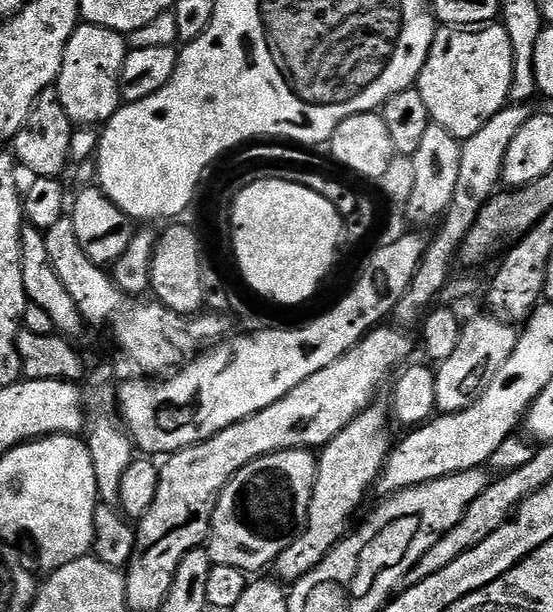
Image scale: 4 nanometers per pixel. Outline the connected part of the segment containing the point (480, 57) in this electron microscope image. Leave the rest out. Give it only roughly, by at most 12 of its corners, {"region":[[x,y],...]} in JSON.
{"region":[[442,26],[415,86],[464,141],[510,102],[511,37]]}

